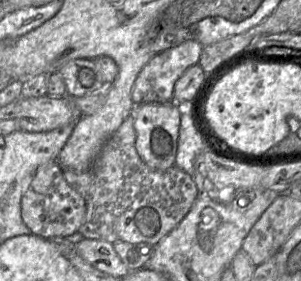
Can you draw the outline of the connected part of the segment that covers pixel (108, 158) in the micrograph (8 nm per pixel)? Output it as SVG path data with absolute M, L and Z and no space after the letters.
M130 115L105 142L89 170L83 173L63 171L68 184L83 197L86 203L85 219L79 228L79 233L84 238L108 241L112 244L123 241L156 245L183 220L199 196L200 192L192 176L177 166L174 165L167 170L157 170L146 165L137 153L135 140L134 116Z

